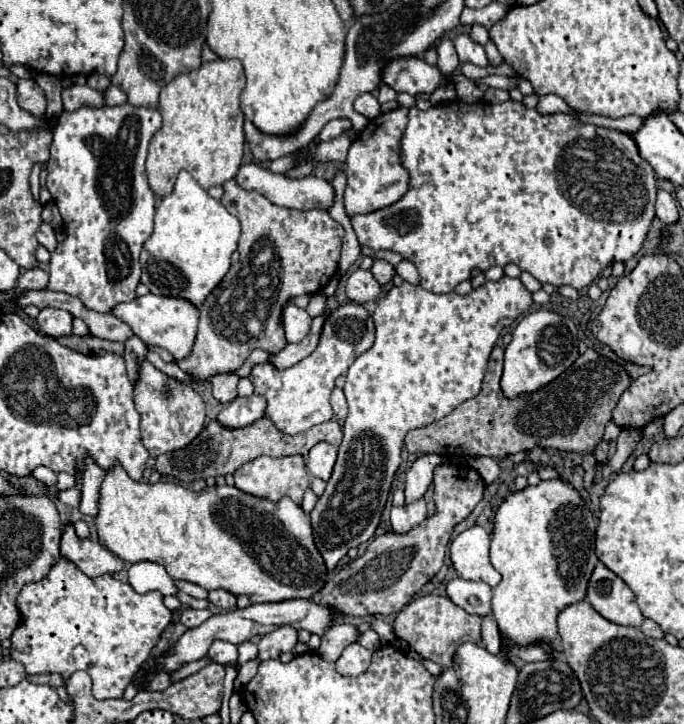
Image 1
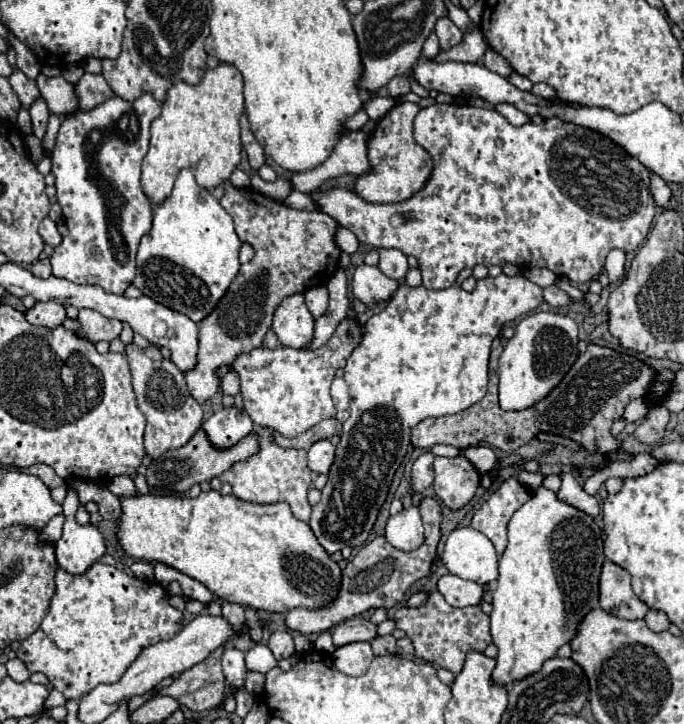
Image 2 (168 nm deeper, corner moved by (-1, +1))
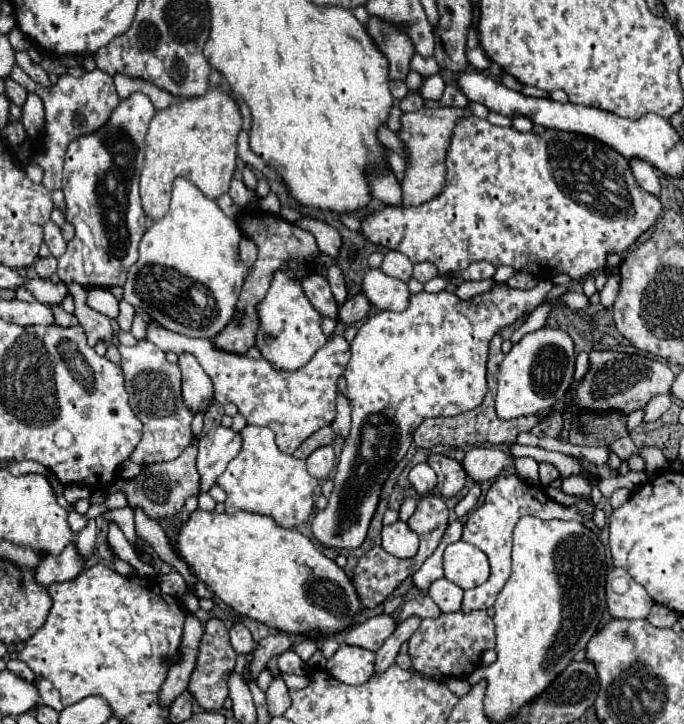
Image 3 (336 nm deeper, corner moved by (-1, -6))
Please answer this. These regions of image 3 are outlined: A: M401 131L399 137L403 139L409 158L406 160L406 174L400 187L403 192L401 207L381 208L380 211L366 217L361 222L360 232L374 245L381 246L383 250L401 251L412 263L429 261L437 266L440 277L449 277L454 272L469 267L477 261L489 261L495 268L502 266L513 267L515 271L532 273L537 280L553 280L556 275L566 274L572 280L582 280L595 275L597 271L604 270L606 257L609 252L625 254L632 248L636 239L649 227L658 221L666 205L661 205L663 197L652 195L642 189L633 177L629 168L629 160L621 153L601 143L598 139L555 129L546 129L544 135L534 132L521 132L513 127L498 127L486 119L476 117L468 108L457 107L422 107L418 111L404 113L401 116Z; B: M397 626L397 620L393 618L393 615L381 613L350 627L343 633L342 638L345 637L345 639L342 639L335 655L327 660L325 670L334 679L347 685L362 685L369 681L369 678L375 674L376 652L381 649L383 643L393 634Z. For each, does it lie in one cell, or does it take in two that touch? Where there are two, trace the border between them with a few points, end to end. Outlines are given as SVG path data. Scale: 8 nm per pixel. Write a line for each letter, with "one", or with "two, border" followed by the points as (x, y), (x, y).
A: two, border (472, 114), (455, 124), (446, 150), (445, 181), (440, 193), (419, 204), (402, 206)
B: two, border (342, 642), (362, 646), (375, 652)

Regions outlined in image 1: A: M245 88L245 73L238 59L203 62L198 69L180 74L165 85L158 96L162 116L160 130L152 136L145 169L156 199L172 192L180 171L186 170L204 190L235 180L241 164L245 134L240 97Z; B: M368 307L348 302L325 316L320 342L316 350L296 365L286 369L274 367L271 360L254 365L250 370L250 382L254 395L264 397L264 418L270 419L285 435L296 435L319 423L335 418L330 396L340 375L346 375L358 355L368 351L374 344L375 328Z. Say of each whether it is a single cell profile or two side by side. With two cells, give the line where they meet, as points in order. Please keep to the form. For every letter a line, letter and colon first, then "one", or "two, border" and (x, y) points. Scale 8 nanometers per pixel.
A: one
B: one

